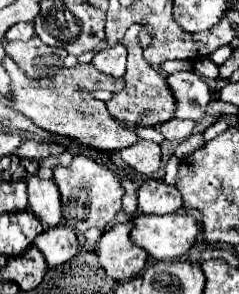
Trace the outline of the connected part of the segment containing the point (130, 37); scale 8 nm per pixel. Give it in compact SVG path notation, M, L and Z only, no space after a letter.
M132 24L126 32L126 36L122 38L122 44L128 48L128 70L124 74L126 78L126 88L118 94L112 96L112 100L106 102L106 108L110 112L112 118L120 120L120 122L128 122L128 126L158 126L160 122L166 122L174 116L174 98L172 92L166 84L164 74L152 70L152 66L140 56L140 44L138 44L138 32L142 26Z

